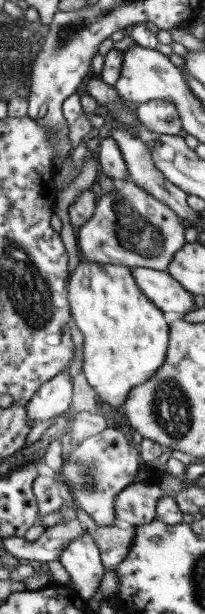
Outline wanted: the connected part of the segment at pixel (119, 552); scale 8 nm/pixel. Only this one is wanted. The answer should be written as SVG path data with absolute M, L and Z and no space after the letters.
M77 509L76 512L77 518L89 527L89 531L93 531L96 534L107 571L116 570L117 566L129 556L131 544L135 540L137 526L130 526L126 529L121 529L121 527L117 527L114 524L101 527L101 525L93 522L93 519L86 515L85 511Z

